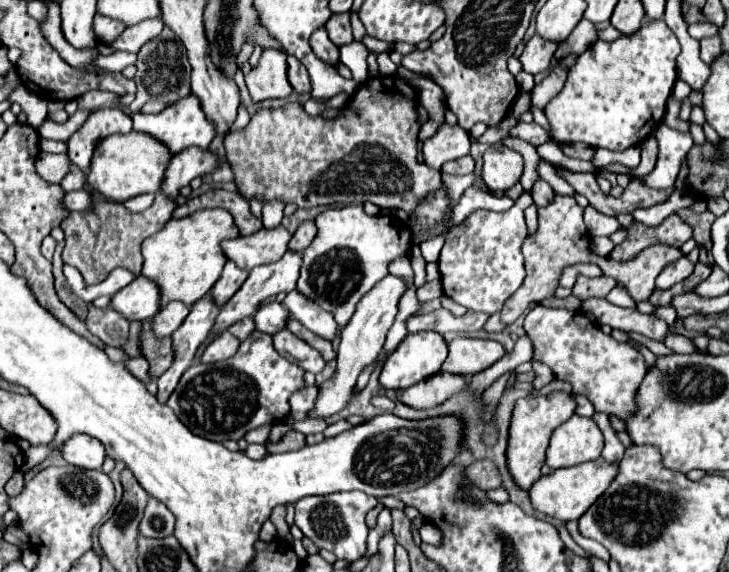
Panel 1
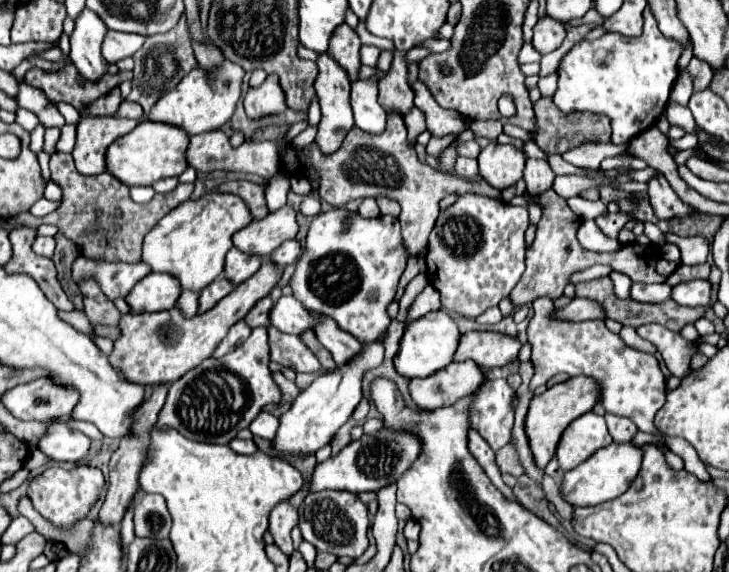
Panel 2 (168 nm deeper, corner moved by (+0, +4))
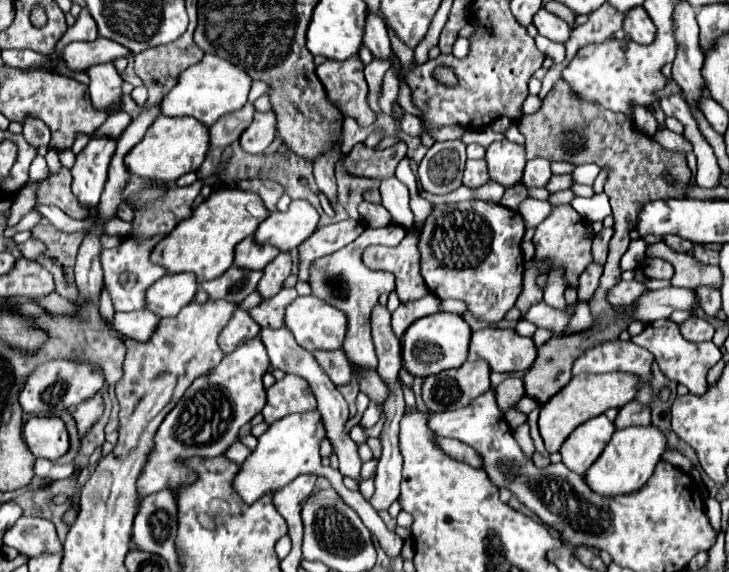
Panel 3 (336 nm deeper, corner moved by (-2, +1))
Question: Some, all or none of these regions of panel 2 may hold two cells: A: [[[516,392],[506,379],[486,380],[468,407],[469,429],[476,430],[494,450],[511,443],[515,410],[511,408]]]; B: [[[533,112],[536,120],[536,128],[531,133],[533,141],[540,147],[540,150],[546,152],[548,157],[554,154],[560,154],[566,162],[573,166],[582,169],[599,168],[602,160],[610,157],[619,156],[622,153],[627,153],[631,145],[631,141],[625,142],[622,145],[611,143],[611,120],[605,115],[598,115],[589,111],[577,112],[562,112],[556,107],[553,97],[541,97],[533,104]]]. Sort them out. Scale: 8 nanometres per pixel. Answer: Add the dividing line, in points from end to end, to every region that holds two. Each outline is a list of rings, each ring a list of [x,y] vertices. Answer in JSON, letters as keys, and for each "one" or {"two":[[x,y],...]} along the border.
{"A":"one","B":{"two":[[610,143],[588,141],[567,149],[561,155]]}}

